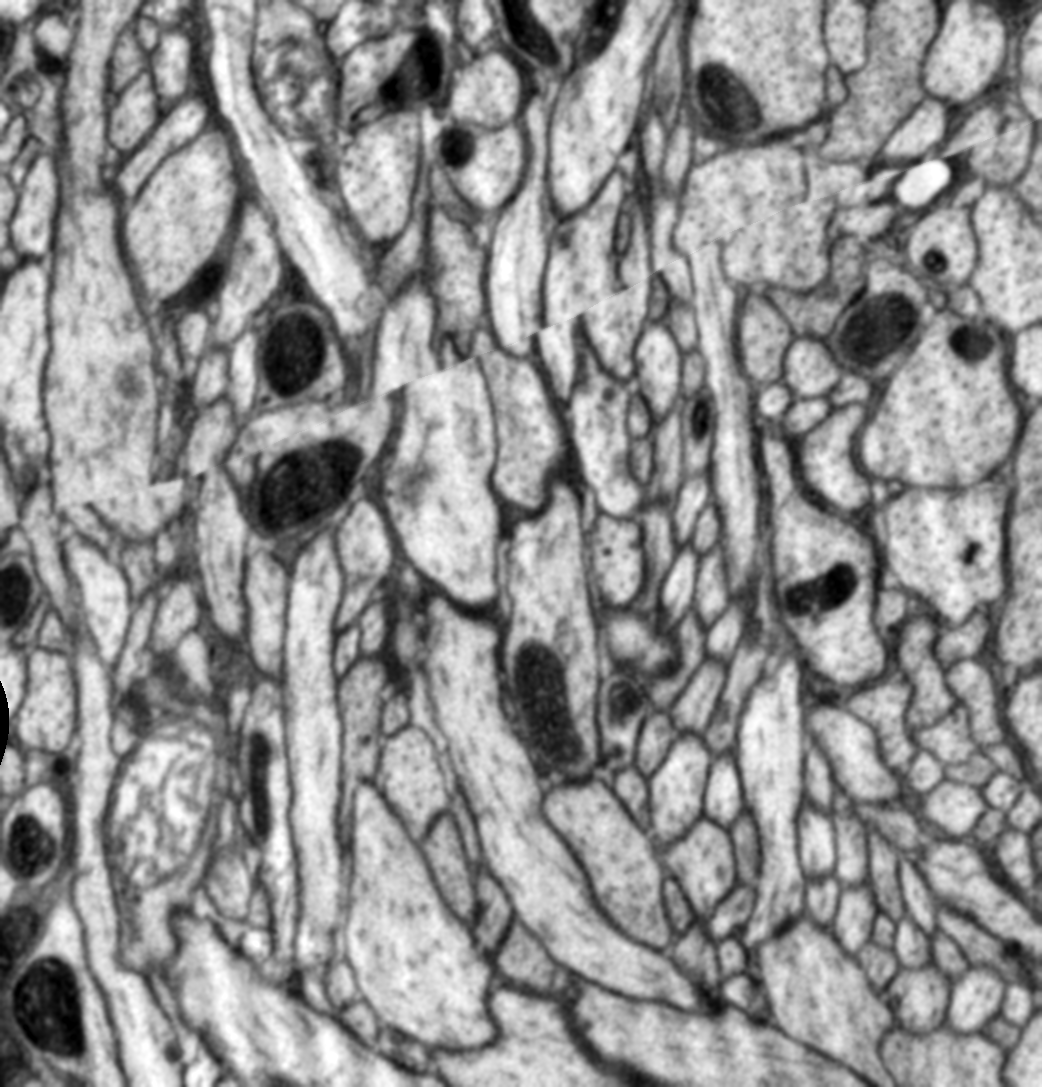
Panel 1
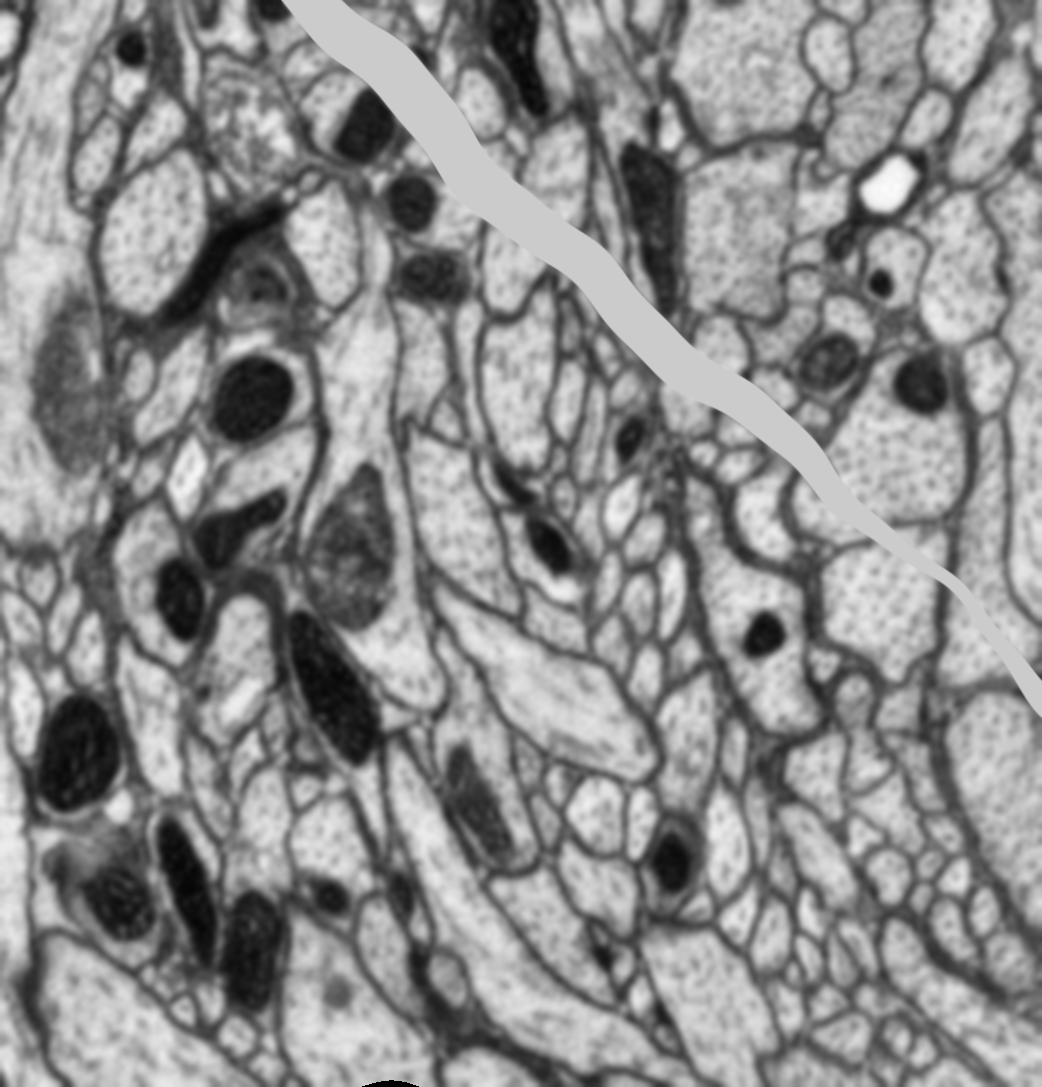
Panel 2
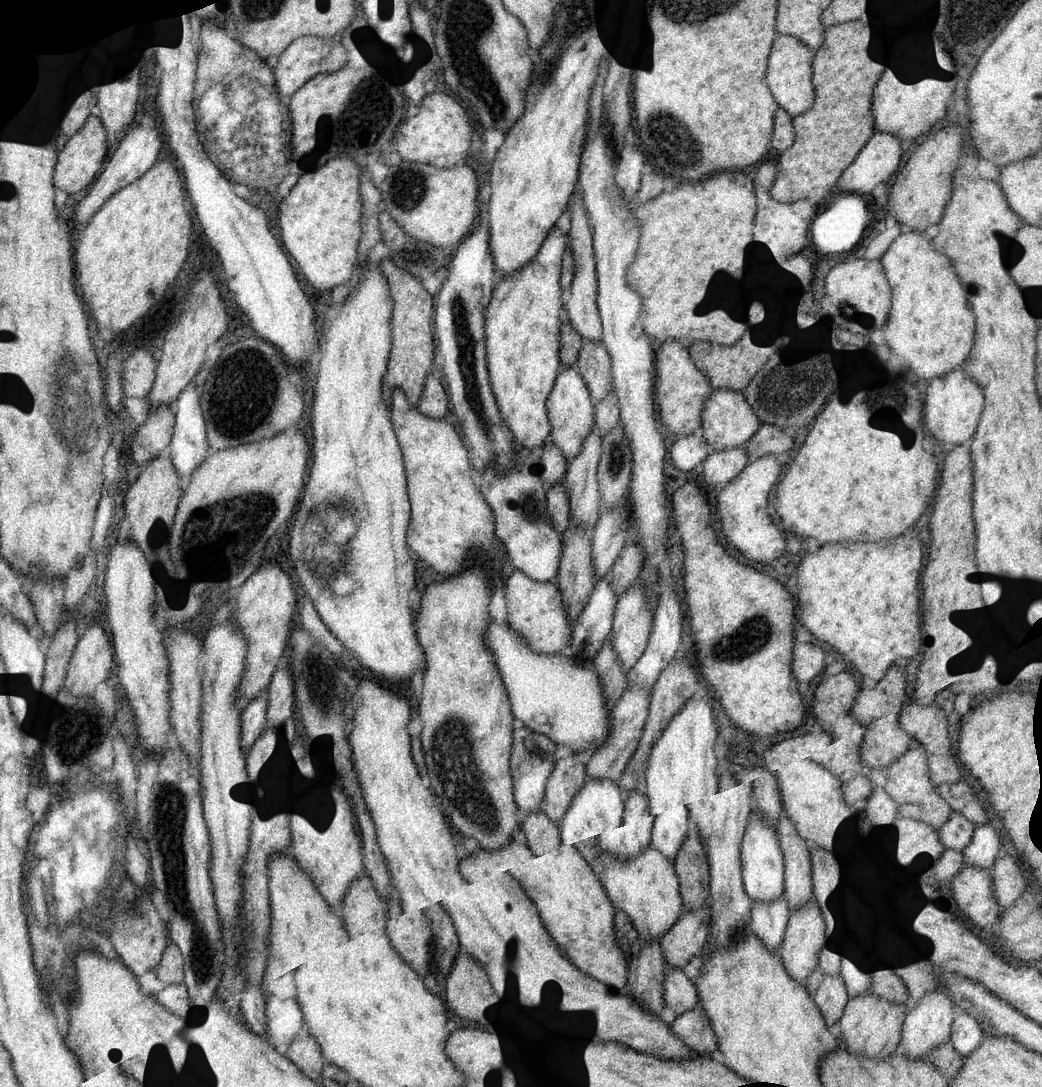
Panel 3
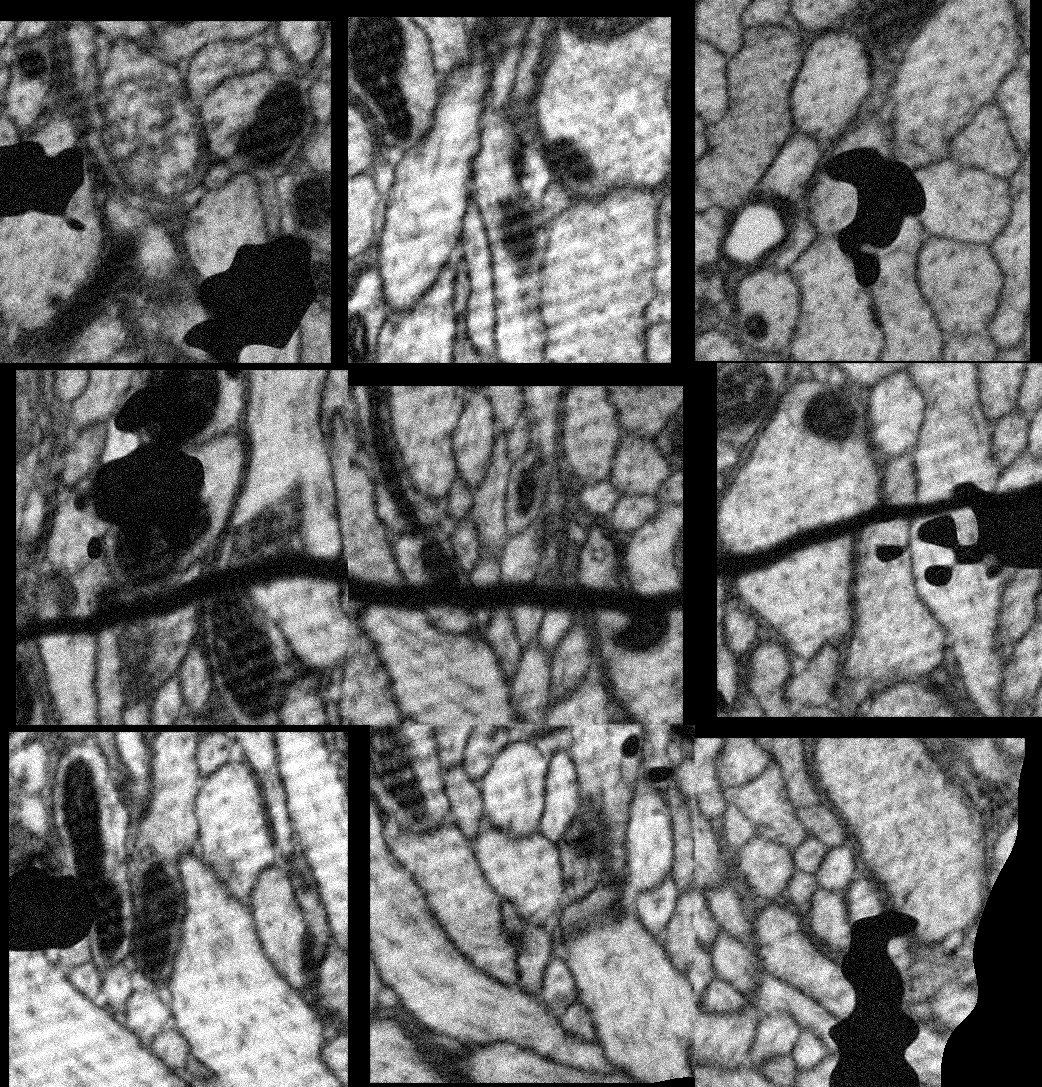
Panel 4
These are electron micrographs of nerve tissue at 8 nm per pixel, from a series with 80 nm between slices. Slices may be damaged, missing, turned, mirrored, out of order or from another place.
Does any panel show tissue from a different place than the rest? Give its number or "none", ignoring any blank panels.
none

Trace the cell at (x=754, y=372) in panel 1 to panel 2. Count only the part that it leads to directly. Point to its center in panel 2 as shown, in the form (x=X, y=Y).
(x=720, y=357)

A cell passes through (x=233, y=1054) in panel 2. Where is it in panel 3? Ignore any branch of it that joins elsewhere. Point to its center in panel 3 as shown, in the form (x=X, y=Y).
(x=285, y=1020)

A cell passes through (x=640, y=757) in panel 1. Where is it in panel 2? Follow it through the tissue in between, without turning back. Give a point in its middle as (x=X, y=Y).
(x=559, y=780)

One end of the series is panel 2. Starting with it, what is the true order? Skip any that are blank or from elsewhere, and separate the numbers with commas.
2, 4, 3, 1

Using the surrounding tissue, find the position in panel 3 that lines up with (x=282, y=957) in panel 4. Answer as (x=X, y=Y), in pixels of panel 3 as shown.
(x=412, y=956)

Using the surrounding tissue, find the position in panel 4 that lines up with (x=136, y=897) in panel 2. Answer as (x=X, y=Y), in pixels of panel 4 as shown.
(x=45, y=860)

